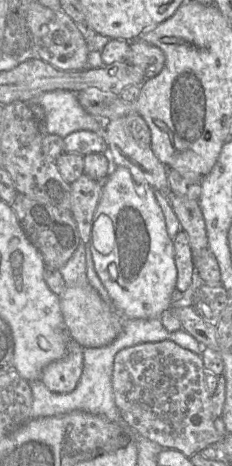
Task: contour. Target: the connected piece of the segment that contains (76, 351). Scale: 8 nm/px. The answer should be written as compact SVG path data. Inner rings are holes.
M70 339L65 356L43 369L40 380L50 391L66 394L76 388L83 370L83 349Z

